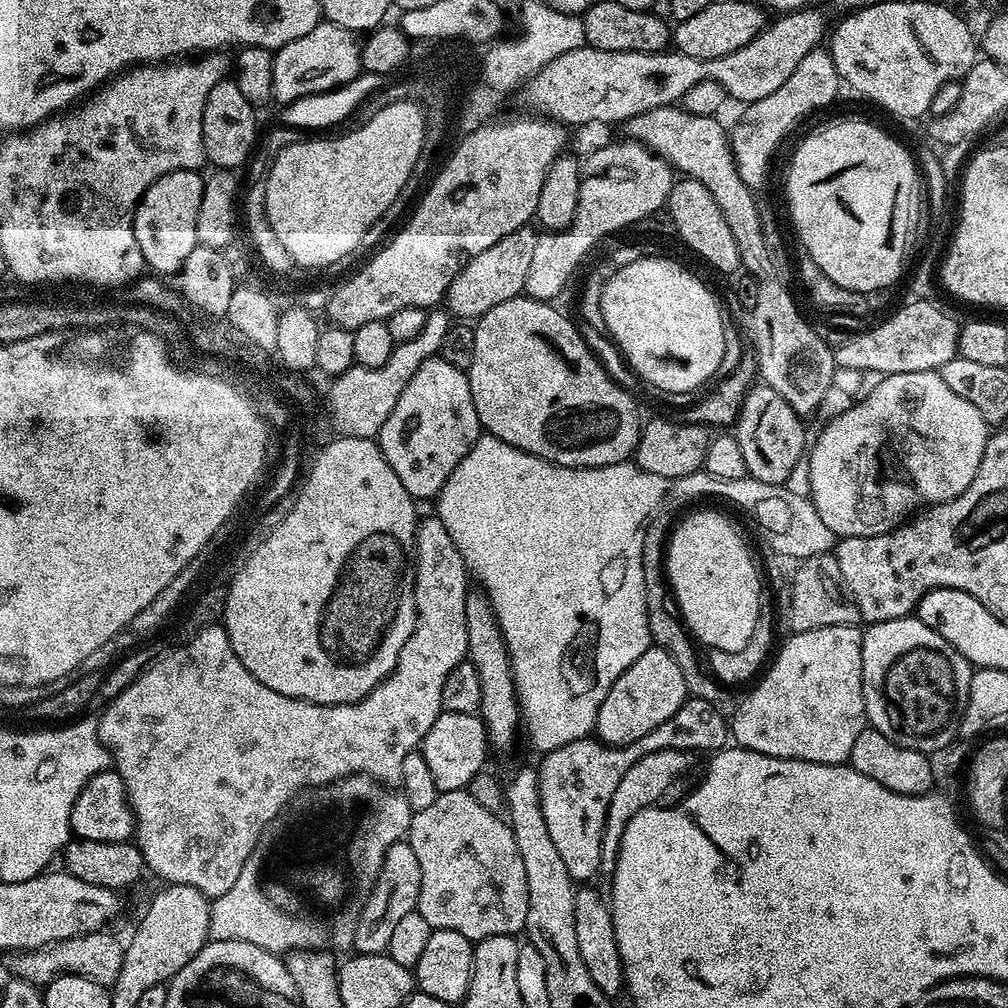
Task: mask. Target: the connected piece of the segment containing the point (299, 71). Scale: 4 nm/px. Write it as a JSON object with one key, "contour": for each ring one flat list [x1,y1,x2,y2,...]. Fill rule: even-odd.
{"contour":[[321,22,310,30,310,34,302,34,302,38,294,38,294,42,286,42,286,46,275,49,274,86,272,100,280,106,292,104,296,99,306,98,315,92,330,91,342,87,361,75,359,35,346,30,337,24]]}

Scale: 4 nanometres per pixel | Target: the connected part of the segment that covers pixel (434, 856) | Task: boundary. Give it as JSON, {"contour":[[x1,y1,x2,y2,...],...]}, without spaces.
{"contour":[[467,790,442,792,437,794,433,804,426,806,426,810,412,813,406,842,418,857,418,870,422,870,416,911,426,918,426,922,430,922,434,930,454,930,462,934,462,938,473,942,524,932,530,894,526,894,526,869,522,866,522,854,518,854,518,842,514,842,507,819,486,810]]}

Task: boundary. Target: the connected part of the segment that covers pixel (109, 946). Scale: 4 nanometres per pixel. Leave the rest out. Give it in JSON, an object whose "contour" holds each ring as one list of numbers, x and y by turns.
{"contour":[[101,930,82,934,78,938,50,944,33,952,13,955,11,975,37,986,49,984,56,976,67,975,90,978,90,982,110,986,118,978,118,970,122,970,124,957,124,944,116,941,110,933,111,931]]}

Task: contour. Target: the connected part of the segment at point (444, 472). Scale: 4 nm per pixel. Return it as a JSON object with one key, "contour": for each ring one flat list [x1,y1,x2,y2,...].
{"contour":[[433,358,422,362,414,378,406,382,402,398,398,398,394,410,390,410,390,418,382,426,378,443,386,462,398,474,398,482,406,486,413,500,428,502,440,495,454,466,466,458,481,435,467,371]]}

